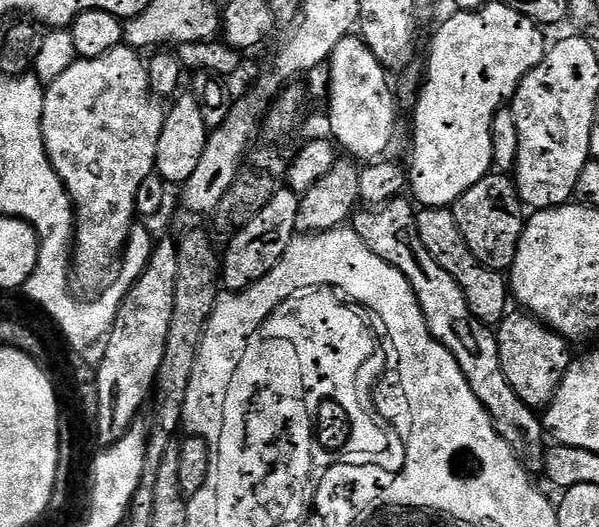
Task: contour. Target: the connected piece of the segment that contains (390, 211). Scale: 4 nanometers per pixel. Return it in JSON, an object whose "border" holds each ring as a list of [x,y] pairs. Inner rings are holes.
{"border":[[[401,195],[395,201],[387,201],[379,207],[361,208],[353,216],[350,227],[360,236],[362,243],[366,243],[366,247],[378,255],[378,259],[386,259],[386,263],[402,271],[422,307],[422,315],[434,339],[442,343],[442,347],[446,347],[454,359],[458,359],[458,367],[462,367],[466,383],[470,383],[474,395],[490,415],[498,435],[516,452],[520,464],[529,474],[539,474],[544,468],[546,448],[546,430],[541,418],[537,410],[526,407],[526,403],[514,395],[514,387],[506,383],[506,375],[502,375],[502,363],[498,359],[495,332],[472,314],[466,303],[466,295],[462,295],[462,287],[458,287],[458,283],[454,283],[454,279],[446,275],[438,263],[434,263],[430,251],[426,251],[422,239],[418,239],[416,214],[413,202]]]}

